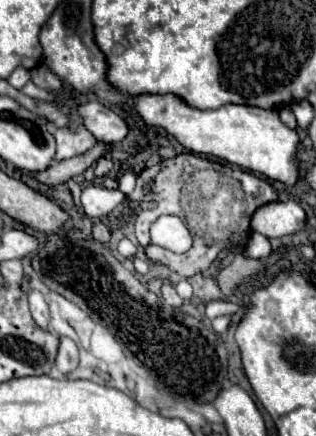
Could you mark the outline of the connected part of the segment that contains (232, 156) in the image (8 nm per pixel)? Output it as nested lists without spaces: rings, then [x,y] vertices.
[[[139,95],[135,111],[147,125],[167,129],[171,135],[177,137],[177,141],[183,147],[187,147],[193,153],[225,159],[243,167],[245,171],[261,173],[285,185],[297,185],[299,181],[299,135],[295,129],[289,129],[281,123],[277,111],[245,105],[223,105],[215,111],[201,111],[185,105],[175,95]]]

